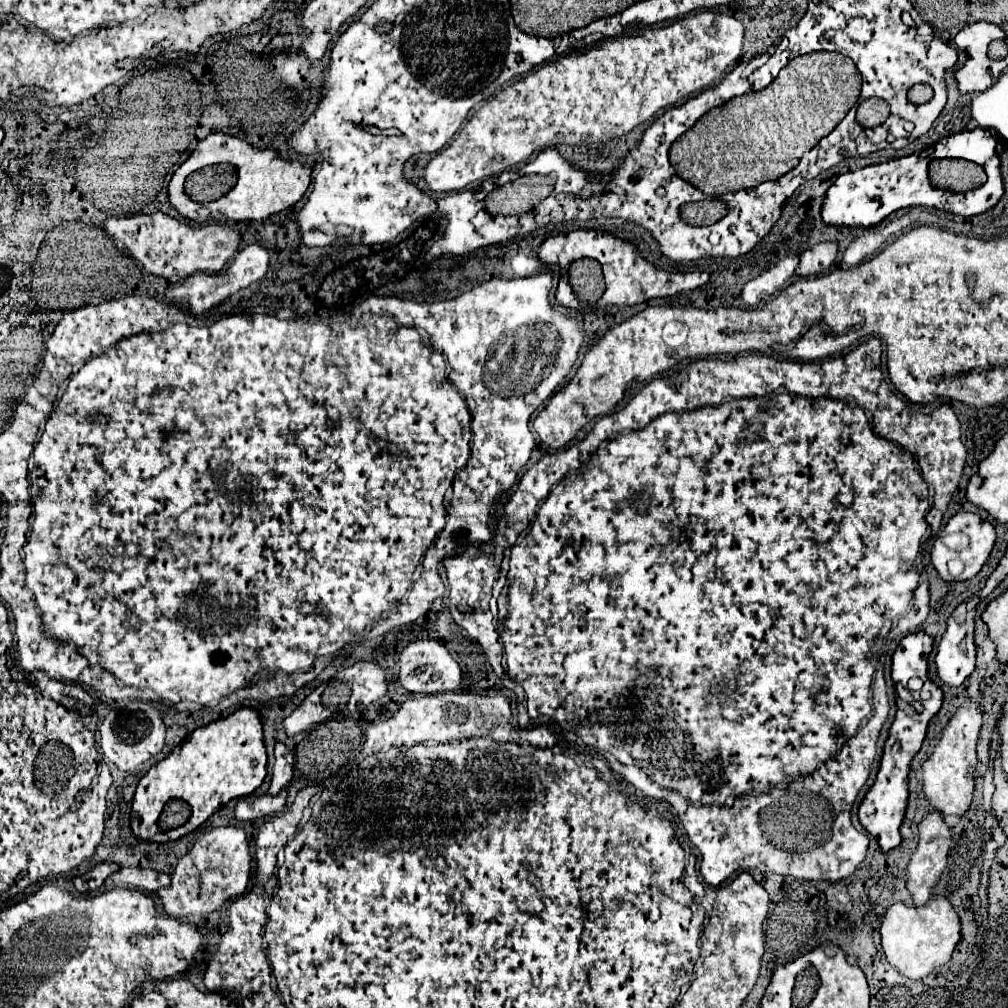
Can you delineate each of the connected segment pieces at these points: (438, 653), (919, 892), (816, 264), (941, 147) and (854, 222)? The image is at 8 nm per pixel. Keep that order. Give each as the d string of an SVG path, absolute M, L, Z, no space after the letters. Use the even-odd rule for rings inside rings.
M413 641L401 653L399 681L411 693L437 693L437 691L457 691L461 687L463 675L457 661L439 641Z
M929 811L919 823L919 845L913 853L911 863L907 865L907 889L913 895L913 905L923 905L931 899L931 889L937 885L941 873L947 867L947 853L951 847L951 827L939 811Z
M819 243L799 255L799 265L795 269L797 277L811 277L821 275L829 269L829 265L835 261L837 255L837 243Z
M973 129L939 139L933 147L933 157L963 157L989 169L989 177L999 177L999 157L995 147L997 135L991 129Z
M913 153L901 159L891 159L877 165L867 165L863 169L839 175L839 179L827 189L823 205L821 205L821 219L827 225L843 225L843 227L871 227L883 221L889 213L905 207L933 207L933 209L951 209L951 213L961 217L971 217L985 213L991 209L1003 195L1001 179L997 183L989 181L989 187L985 185L987 193L949 193L931 187L927 179L927 159ZM997 191L1001 193L989 193Z

